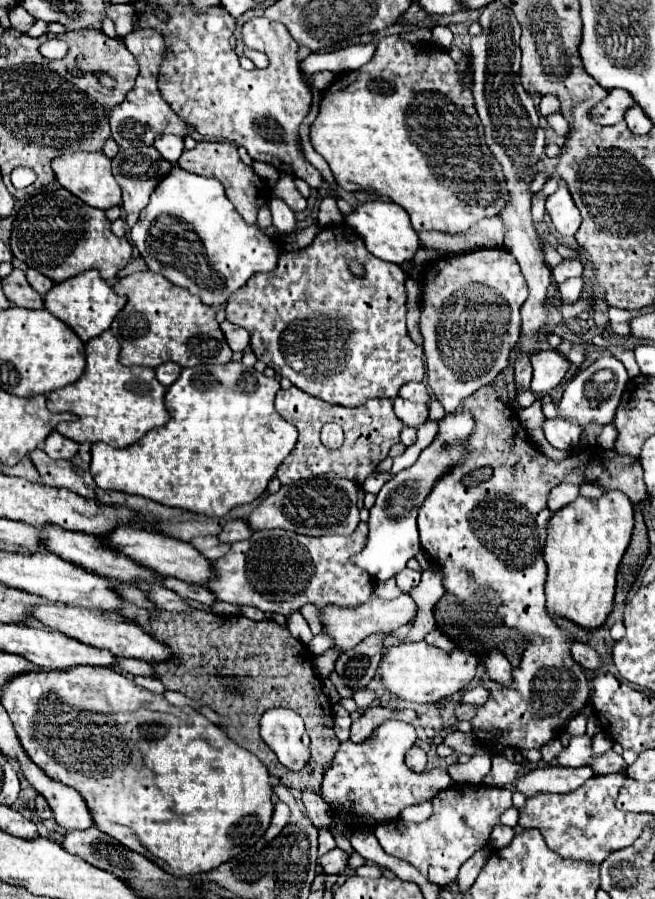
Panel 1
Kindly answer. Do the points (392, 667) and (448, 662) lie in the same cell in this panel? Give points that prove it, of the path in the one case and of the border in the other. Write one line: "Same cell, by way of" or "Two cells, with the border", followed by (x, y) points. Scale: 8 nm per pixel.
Same cell, by way of (420, 665)

